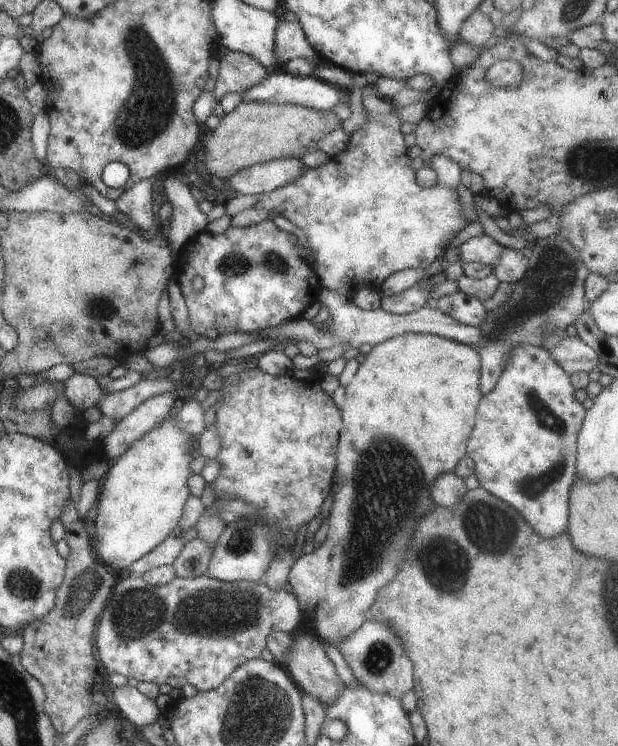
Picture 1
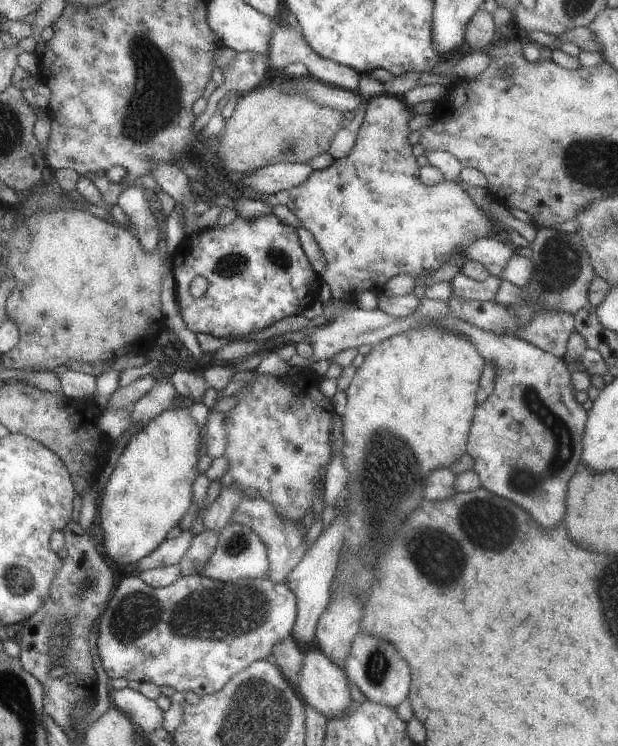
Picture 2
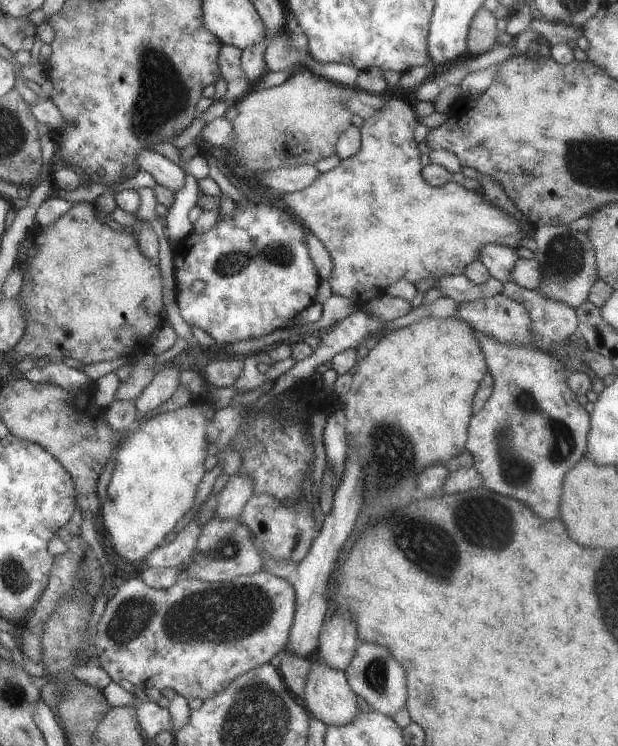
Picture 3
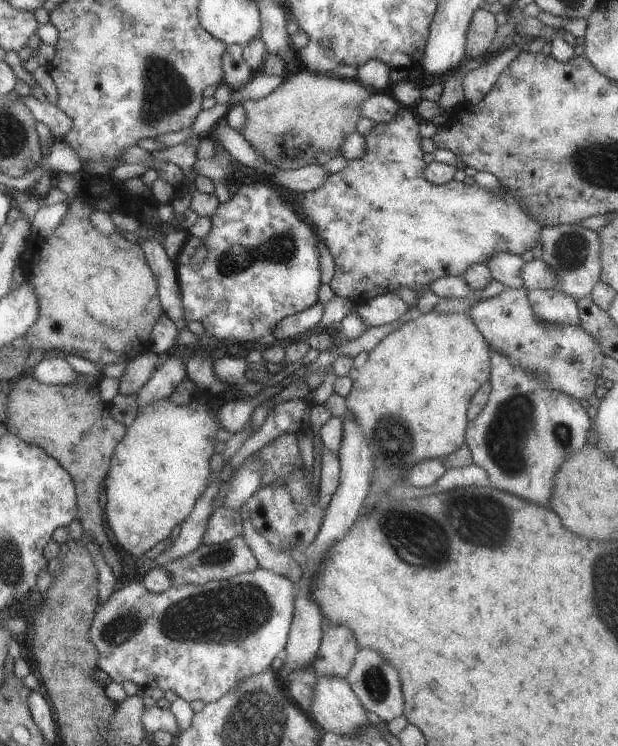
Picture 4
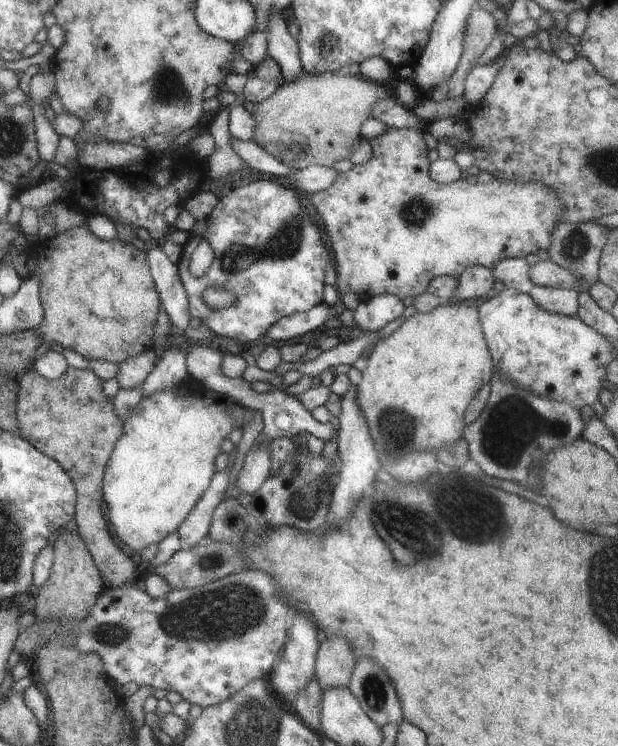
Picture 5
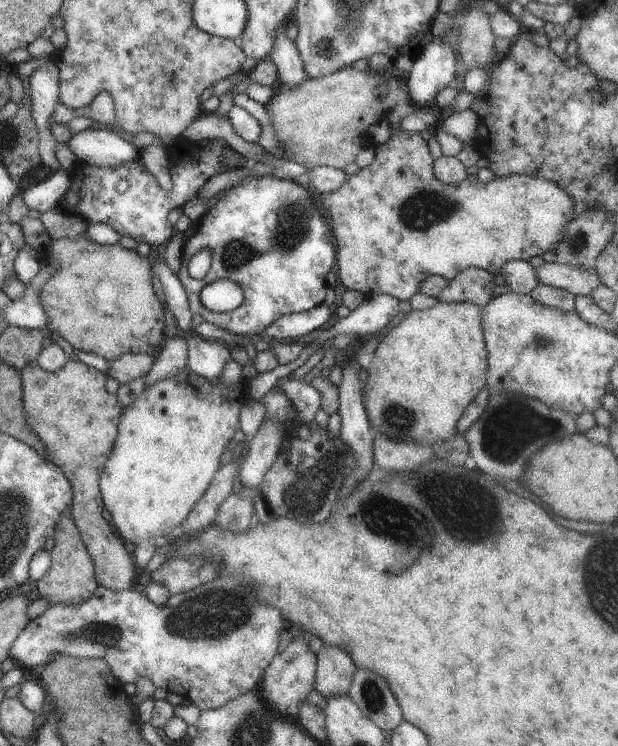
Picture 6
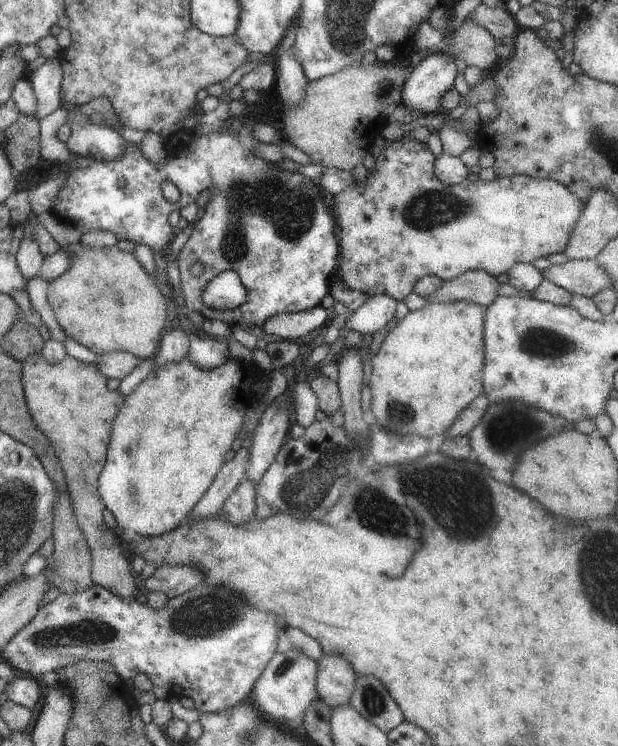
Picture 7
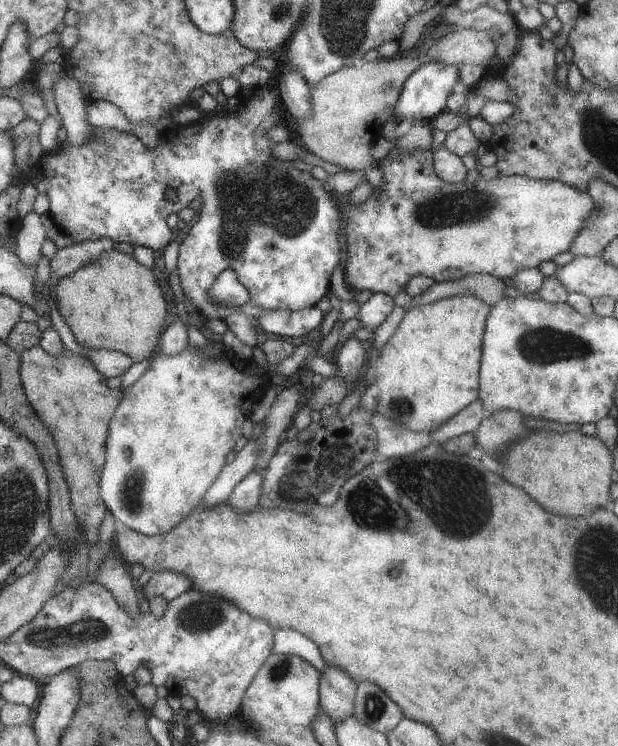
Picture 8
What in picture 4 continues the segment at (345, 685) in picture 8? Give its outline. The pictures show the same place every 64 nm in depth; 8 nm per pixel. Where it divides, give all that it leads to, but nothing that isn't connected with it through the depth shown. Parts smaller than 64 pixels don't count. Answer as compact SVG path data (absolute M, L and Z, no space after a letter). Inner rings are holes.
M326 624L322 629L315 660L311 662L316 676L335 676L343 680L351 668L357 645L353 633L341 624Z

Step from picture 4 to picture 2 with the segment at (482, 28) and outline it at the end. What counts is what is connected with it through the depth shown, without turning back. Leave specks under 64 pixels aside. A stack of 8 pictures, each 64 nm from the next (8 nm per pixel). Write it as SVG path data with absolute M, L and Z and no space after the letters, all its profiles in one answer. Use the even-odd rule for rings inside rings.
M483 8L477 9L465 26L464 47L469 51L485 51L494 42L495 29L491 14Z

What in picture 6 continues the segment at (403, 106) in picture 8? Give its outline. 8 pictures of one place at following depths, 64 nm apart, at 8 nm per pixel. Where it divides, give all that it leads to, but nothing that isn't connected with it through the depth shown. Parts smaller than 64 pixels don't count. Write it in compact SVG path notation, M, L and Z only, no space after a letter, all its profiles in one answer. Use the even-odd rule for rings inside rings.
M435 36L409 68L406 96L413 106L431 107L435 96L454 81L457 57L445 38Z

